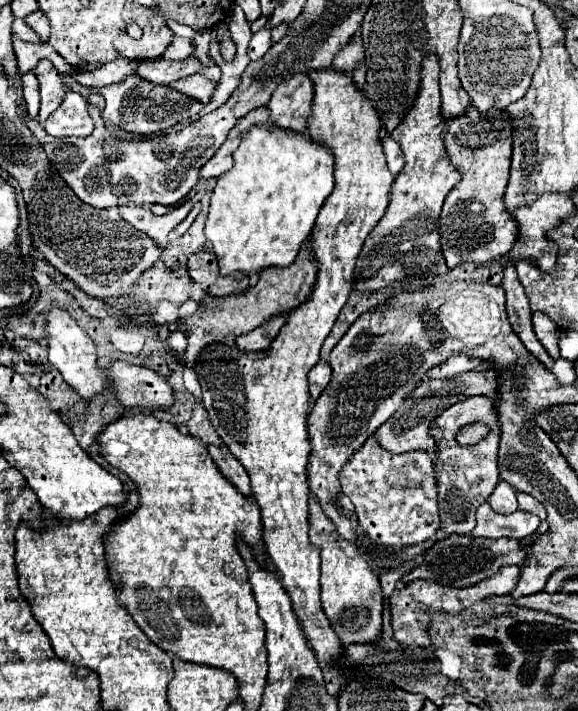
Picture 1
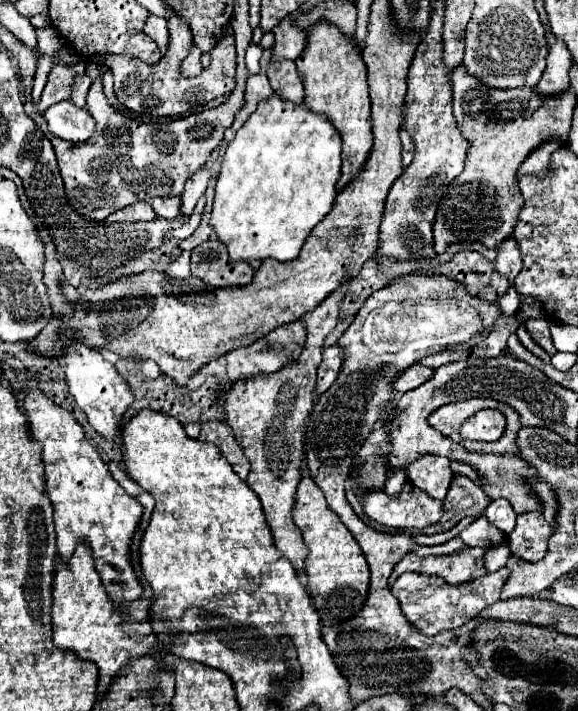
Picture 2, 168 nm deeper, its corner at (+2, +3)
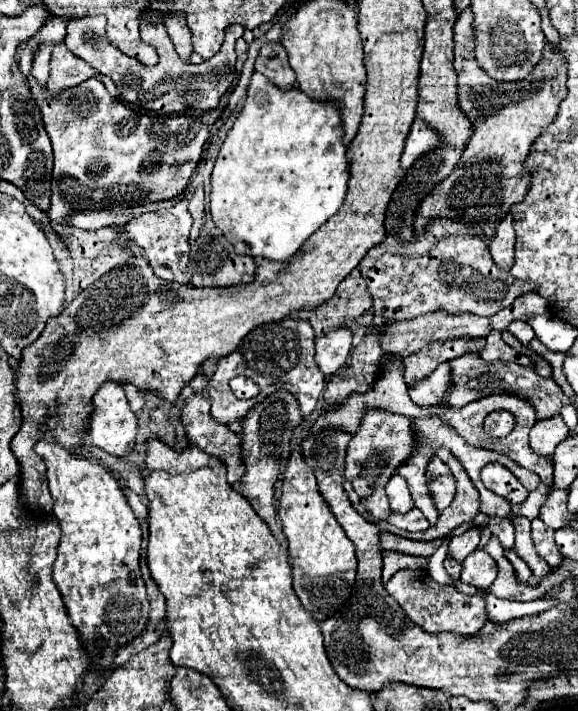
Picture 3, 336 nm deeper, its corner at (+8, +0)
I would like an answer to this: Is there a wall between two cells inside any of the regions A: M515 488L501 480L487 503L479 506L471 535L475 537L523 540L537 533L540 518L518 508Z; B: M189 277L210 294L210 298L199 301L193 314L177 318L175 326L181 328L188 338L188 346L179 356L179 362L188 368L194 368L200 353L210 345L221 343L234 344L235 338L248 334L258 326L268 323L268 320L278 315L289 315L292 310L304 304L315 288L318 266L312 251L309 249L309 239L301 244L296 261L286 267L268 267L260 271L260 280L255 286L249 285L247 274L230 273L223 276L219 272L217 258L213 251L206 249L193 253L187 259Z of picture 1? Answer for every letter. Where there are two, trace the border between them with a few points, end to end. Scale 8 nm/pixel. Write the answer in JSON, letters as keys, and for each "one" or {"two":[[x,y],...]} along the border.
{"A":{"two":[[486,503],[498,513],[511,513],[516,509],[518,510]]},"B":{"two":[[249,285],[244,291],[222,296],[211,296]]}}

